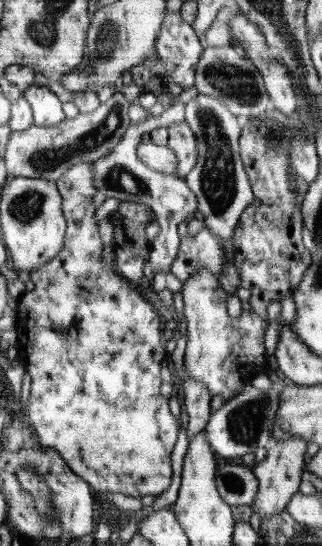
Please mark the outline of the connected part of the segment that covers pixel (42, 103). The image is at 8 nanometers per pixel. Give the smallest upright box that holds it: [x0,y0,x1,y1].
[22,84,66,128]

